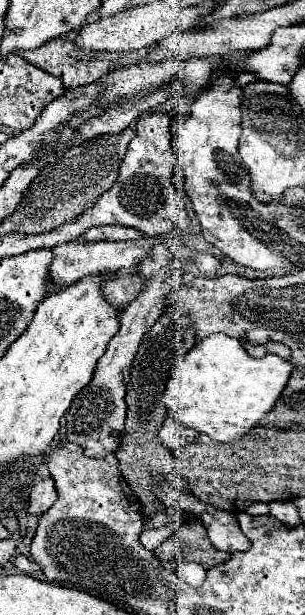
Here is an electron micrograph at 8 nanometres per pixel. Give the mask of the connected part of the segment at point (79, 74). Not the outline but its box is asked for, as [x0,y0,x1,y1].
[18,38,152,88]

